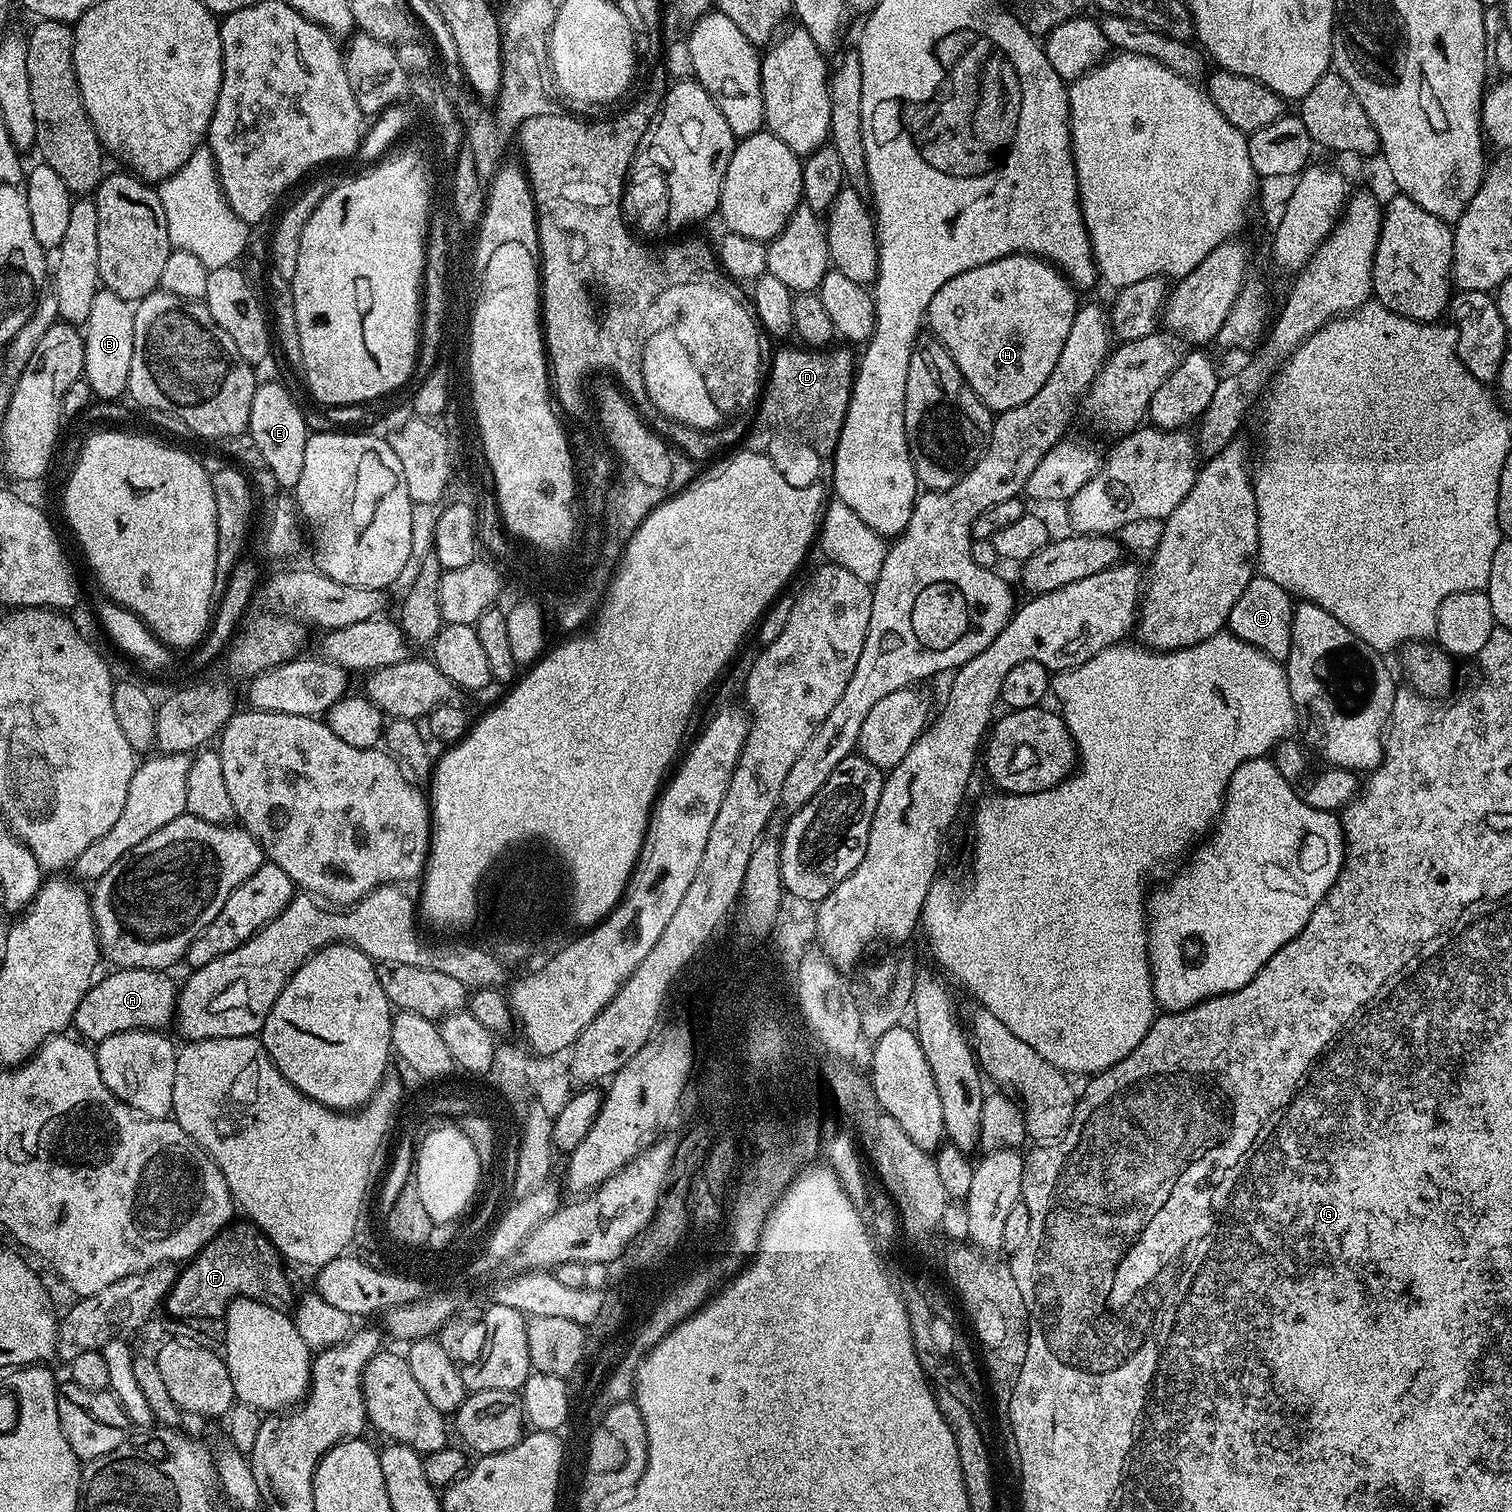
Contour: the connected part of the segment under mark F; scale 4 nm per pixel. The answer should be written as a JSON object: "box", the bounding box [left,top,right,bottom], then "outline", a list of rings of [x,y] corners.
{"box":[166,1236,294,1322],"outline":[[[269,1236],[264,1242],[258,1242],[258,1258],[220,1258],[216,1252],[210,1252],[208,1244],[179,1269],[178,1286],[173,1286],[166,1297],[174,1298],[174,1302],[166,1302],[166,1312],[174,1319],[200,1322],[204,1318],[223,1317],[228,1303],[241,1296],[262,1302],[279,1312],[288,1312],[293,1307],[294,1294],[292,1296],[292,1284],[284,1269],[285,1261]]]}

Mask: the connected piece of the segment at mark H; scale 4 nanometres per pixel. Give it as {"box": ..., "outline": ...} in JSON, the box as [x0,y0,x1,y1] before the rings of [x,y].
{"box":[926,252,1078,414],"outline":[[[1015,252],[1012,256],[998,258],[994,262],[986,262],[982,266],[974,266],[974,270],[966,270],[954,278],[950,278],[950,282],[946,282],[946,286],[942,286],[942,290],[938,290],[938,294],[934,294],[934,298],[930,298],[930,306],[926,313],[926,328],[948,351],[950,358],[954,358],[962,378],[966,378],[966,382],[972,387],[974,394],[978,394],[980,401],[987,408],[992,409],[993,413],[999,414],[1006,410],[1014,410],[1014,406],[1022,406],[1022,402],[1030,402],[1030,398],[1034,398],[1034,394],[1038,394],[1038,390],[1042,390],[1042,386],[1046,386],[1046,378],[1050,378],[1054,366],[1058,366],[1058,354],[1062,354],[1062,346],[1066,346],[1066,334],[1070,334],[1070,330],[1074,326],[1078,307],[1076,295],[1078,292],[1072,281],[1055,264],[1051,264],[1041,256],[1033,256],[1027,252]]]}

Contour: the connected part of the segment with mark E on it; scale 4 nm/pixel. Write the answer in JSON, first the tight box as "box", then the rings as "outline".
{"box":[247,383,310,490],"outline":[[[261,383],[254,394],[254,402],[250,402],[250,418],[248,419],[247,435],[252,436],[254,443],[265,459],[267,474],[273,476],[284,490],[295,489],[298,477],[302,474],[302,461],[306,454],[306,442],[310,435],[310,427],[304,421],[304,412],[296,405],[296,400],[280,384]]]}

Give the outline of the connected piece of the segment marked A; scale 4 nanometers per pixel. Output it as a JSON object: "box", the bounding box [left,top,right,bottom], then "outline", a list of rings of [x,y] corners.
{"box":[74,968,178,1042],"outline":[[[116,968],[109,976],[101,975],[82,998],[74,1028],[88,1042],[99,1042],[107,1036],[135,1028],[167,1029],[167,1024],[169,1027],[173,1023],[176,1014],[178,995],[177,981],[172,981],[168,975],[167,971],[155,968]]]}

